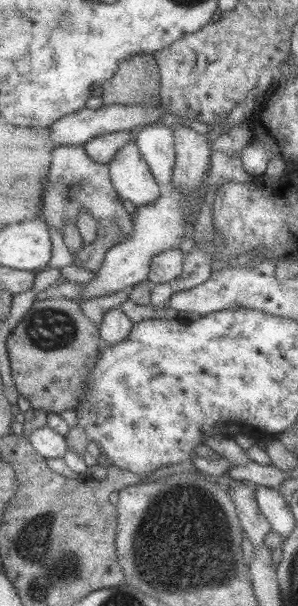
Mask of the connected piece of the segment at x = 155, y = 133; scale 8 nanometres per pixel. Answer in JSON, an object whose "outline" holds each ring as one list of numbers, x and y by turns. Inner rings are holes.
{"outline":[[145,125,136,134,134,144,147,163,159,188,170,186,174,167,174,139,171,127]]}

